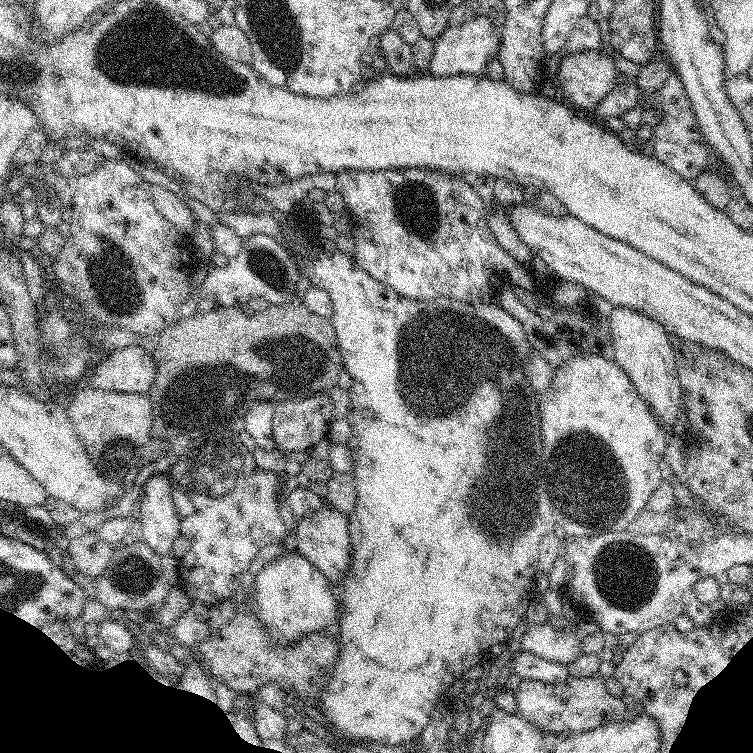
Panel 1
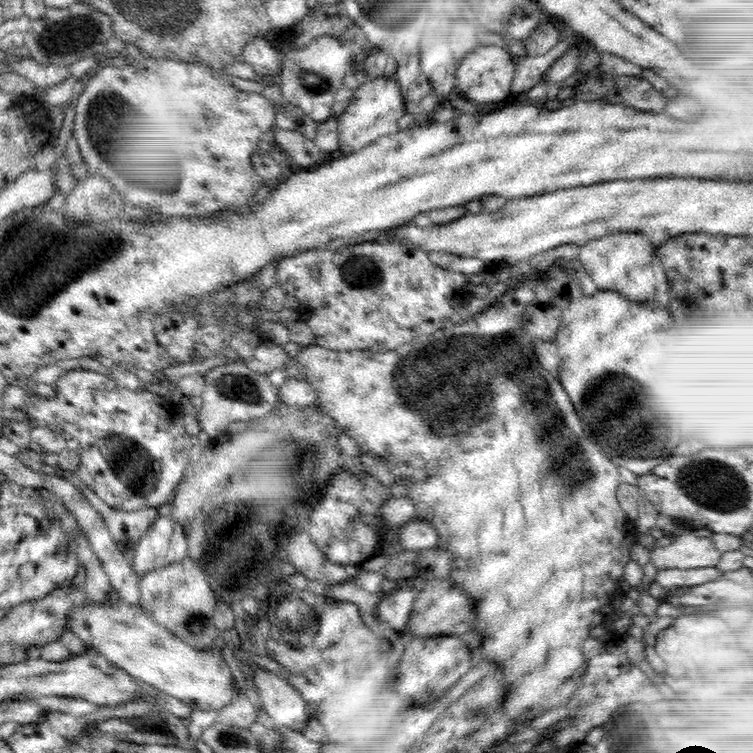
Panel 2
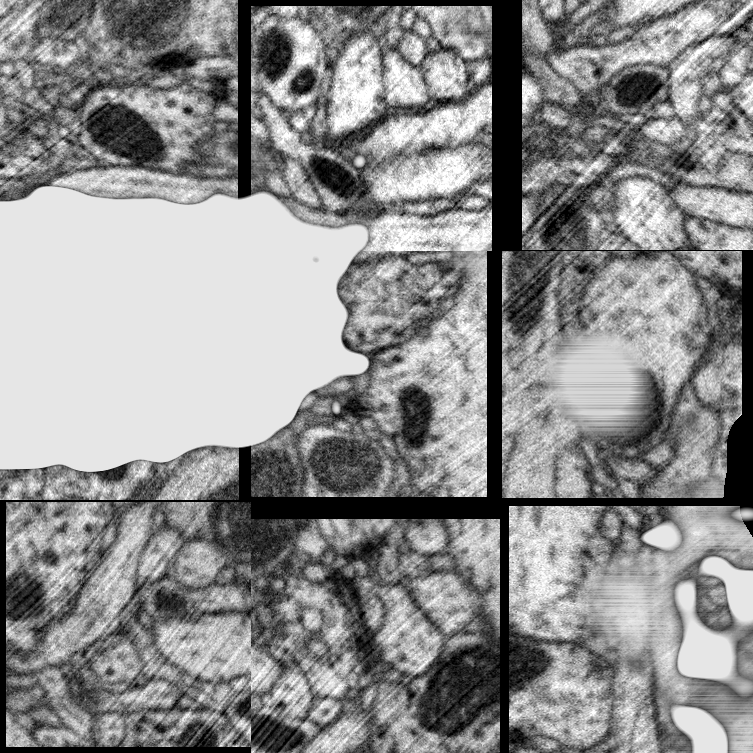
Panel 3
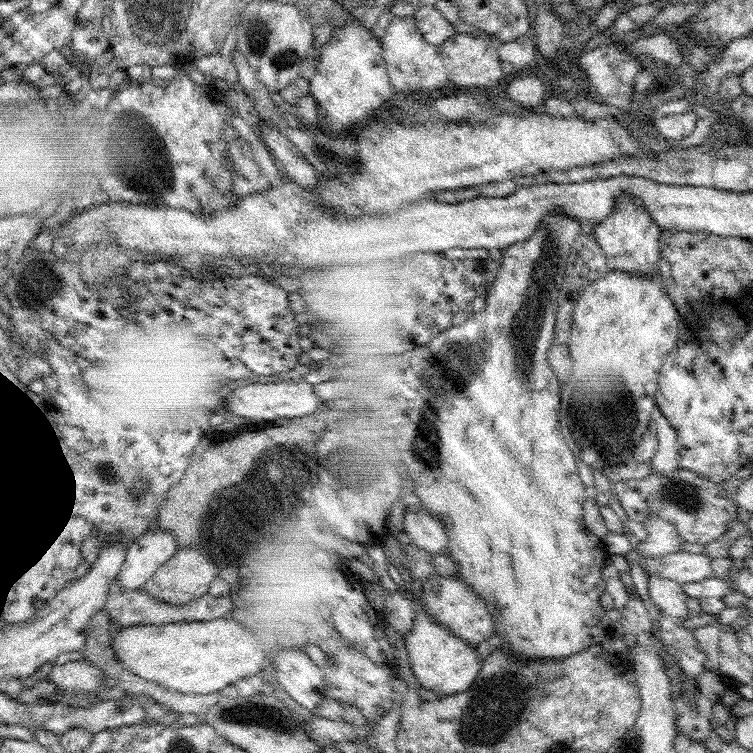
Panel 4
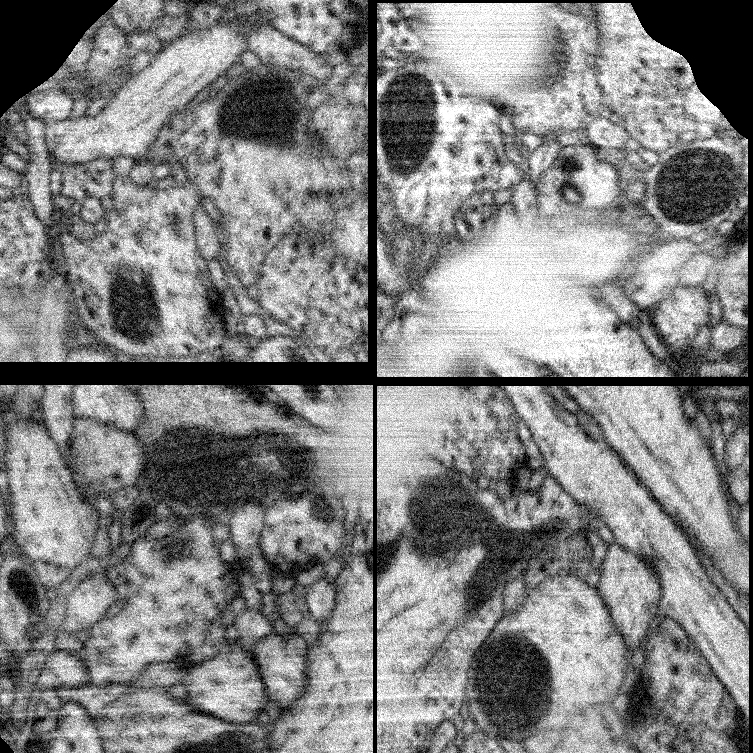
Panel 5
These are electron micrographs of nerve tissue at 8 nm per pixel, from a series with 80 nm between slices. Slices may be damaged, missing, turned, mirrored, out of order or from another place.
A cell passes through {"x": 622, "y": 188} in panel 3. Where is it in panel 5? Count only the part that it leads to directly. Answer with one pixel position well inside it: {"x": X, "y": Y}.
{"x": 630, "y": 587}

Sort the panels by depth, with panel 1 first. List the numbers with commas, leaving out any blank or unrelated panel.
1, 2, 5, 4, 3

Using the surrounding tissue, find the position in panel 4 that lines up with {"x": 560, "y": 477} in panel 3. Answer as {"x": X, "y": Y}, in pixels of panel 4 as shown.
{"x": 553, "y": 487}

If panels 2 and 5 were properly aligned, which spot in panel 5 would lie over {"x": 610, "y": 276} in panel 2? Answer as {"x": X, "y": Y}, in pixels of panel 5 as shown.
{"x": 608, "y": 593}

